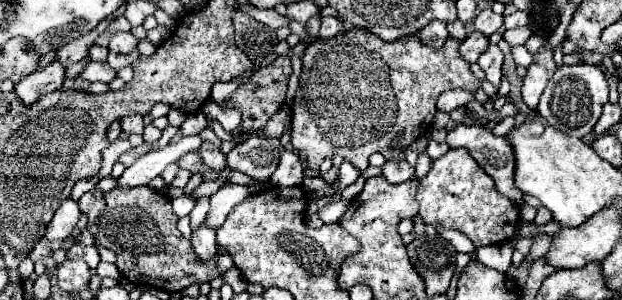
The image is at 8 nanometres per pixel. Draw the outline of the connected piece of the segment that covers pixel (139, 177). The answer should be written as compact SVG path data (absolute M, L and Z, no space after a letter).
M180 137L176 143L168 143L164 149L150 151L136 159L120 177L118 187L134 187L134 185L148 185L156 175L160 175L168 163L174 163L188 151L198 151L202 147L202 139L196 137Z

